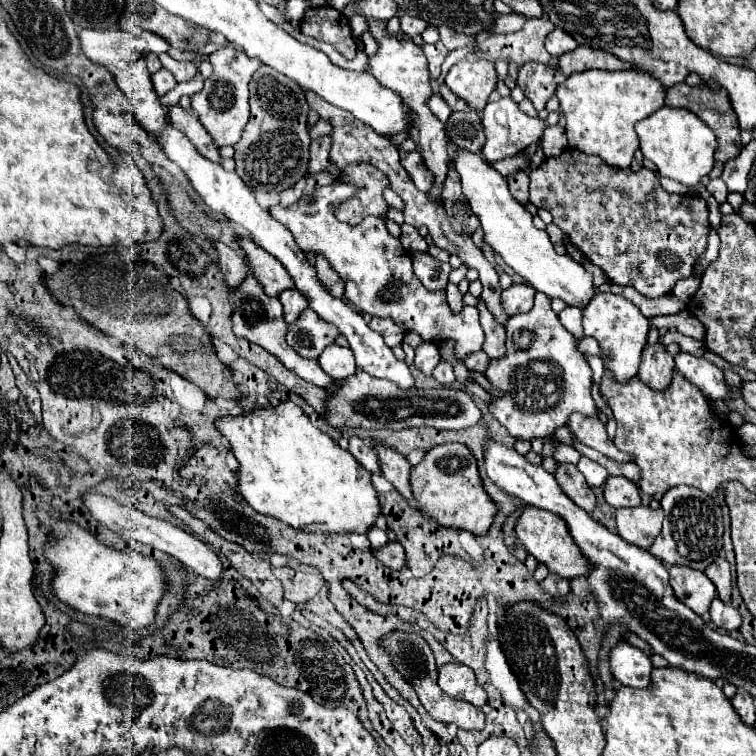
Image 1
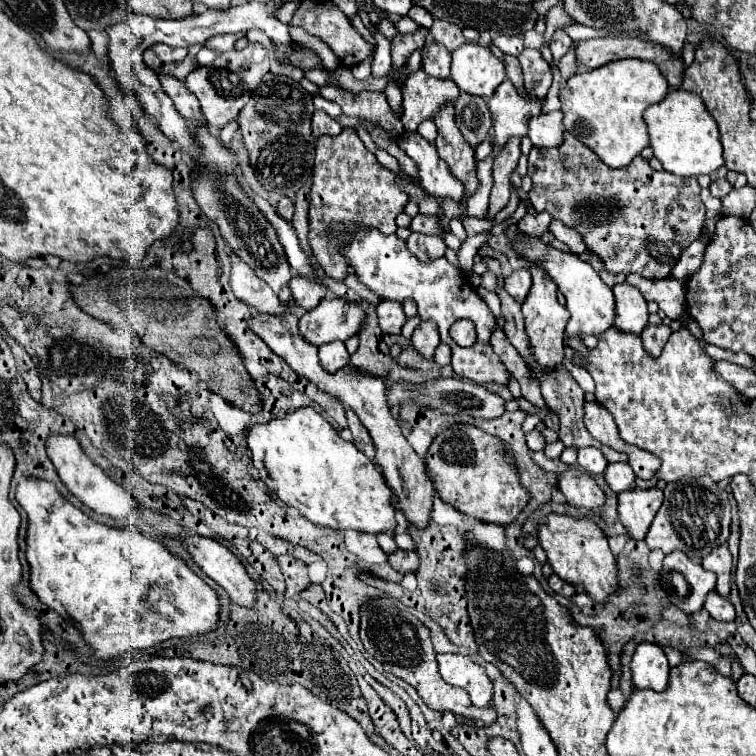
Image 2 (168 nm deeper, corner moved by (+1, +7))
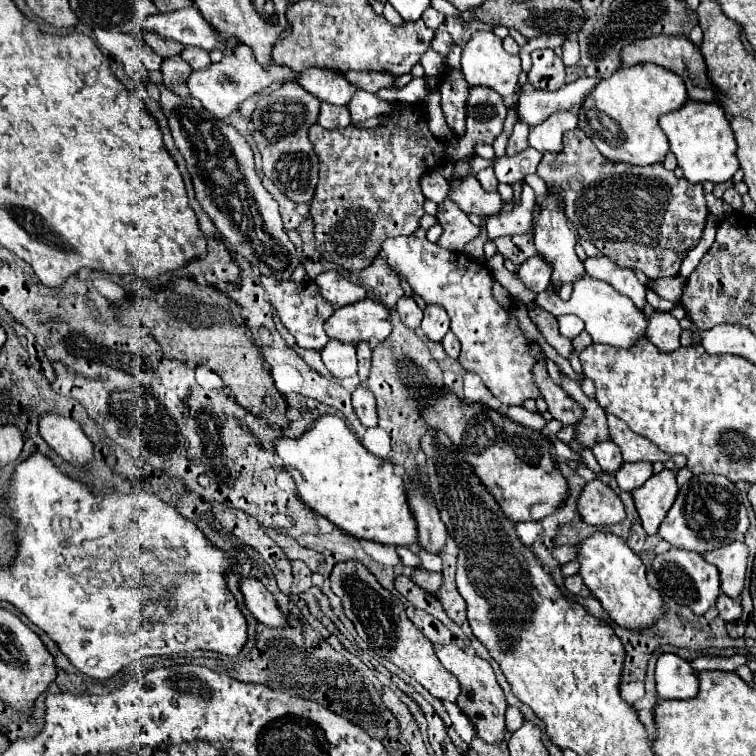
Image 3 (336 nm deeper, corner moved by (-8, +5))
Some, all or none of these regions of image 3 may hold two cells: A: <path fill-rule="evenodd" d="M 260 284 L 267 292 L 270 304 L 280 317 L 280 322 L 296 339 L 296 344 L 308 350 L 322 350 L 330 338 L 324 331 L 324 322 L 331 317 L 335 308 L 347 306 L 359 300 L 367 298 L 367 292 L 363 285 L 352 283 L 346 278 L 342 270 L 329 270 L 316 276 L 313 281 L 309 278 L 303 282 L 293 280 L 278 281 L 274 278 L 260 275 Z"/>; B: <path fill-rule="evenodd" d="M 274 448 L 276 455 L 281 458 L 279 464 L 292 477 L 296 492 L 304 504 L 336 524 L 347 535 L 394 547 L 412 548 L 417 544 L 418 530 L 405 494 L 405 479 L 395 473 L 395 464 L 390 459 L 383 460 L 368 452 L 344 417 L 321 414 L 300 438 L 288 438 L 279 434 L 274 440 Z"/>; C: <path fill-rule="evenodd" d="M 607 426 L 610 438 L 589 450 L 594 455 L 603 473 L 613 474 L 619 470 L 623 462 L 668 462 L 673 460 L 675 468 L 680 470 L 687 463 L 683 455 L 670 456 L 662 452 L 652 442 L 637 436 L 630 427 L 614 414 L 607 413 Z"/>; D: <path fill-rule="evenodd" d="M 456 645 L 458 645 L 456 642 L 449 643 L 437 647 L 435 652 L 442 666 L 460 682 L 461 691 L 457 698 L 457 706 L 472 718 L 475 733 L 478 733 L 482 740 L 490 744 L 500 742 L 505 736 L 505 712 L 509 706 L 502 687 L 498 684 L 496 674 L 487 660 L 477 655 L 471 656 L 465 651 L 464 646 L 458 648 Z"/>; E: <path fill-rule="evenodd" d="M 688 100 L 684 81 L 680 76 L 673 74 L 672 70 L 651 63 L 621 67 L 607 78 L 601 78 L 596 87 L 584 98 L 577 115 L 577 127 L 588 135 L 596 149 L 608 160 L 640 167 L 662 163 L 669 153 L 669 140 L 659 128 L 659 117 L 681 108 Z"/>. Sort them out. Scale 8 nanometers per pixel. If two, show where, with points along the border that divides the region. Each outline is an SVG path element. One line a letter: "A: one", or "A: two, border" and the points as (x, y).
A: two, border (313, 280), (317, 291), (335, 307)
B: one
C: two, border (608, 439), (617, 446), (623, 461)
D: one
E: one

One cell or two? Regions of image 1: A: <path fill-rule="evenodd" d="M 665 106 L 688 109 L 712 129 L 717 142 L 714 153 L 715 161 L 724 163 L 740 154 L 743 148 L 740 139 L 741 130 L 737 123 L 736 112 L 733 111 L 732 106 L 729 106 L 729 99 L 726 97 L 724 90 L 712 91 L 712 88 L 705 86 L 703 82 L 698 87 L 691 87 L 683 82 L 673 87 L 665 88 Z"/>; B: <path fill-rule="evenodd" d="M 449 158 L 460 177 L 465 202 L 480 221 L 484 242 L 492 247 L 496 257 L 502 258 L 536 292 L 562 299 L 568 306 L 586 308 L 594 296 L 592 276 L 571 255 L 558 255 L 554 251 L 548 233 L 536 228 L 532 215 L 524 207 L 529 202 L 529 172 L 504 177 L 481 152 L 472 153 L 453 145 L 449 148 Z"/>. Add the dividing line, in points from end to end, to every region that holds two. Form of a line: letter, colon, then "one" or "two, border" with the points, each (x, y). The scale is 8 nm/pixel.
A: one
B: two, border (507, 177), (508, 190), (523, 205)

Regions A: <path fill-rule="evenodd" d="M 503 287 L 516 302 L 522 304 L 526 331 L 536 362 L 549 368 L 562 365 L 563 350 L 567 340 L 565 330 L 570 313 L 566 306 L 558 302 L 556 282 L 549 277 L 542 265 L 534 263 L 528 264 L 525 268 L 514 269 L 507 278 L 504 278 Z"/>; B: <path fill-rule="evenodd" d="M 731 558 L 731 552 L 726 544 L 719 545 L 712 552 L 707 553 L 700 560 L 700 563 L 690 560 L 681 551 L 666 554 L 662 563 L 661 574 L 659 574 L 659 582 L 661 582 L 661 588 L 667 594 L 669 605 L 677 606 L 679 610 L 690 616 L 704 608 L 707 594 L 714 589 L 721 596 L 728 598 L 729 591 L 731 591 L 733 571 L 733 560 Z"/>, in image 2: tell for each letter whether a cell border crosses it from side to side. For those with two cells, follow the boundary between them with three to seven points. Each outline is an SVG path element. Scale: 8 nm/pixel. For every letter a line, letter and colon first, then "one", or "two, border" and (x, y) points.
A: two, border (528, 264), (531, 284), (522, 303)
B: two, border (699, 563), (705, 568), (710, 569), (716, 576), (716, 588)

